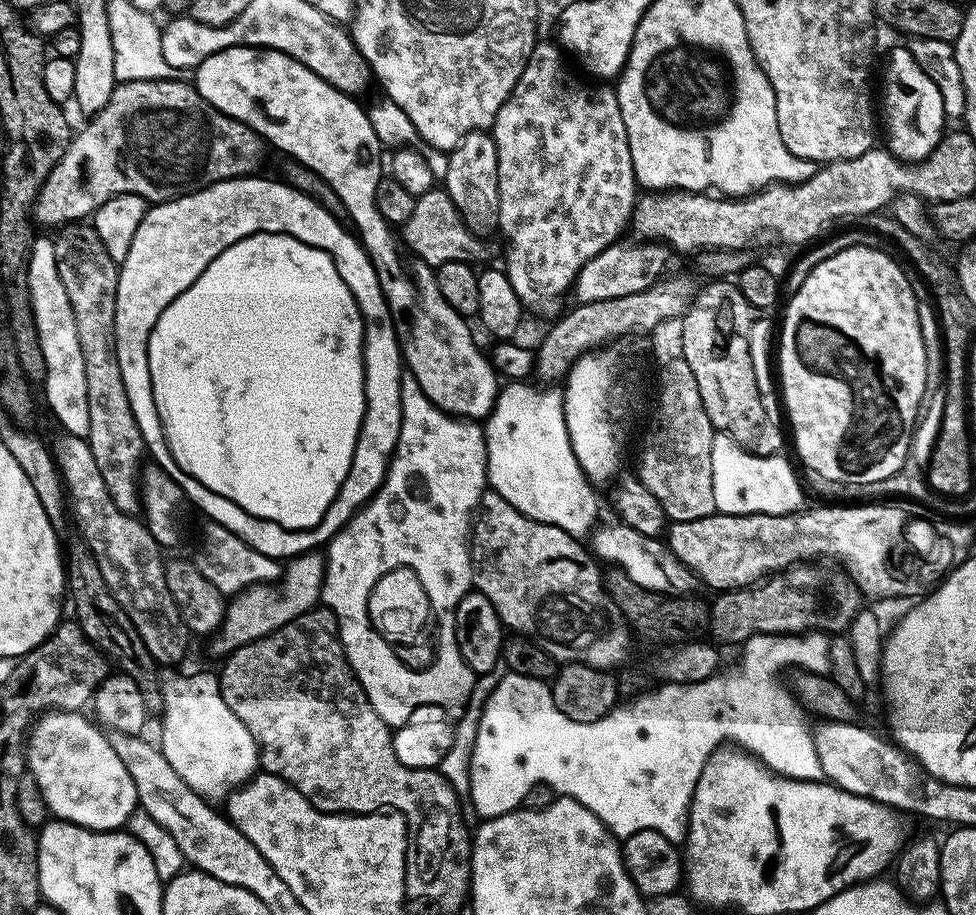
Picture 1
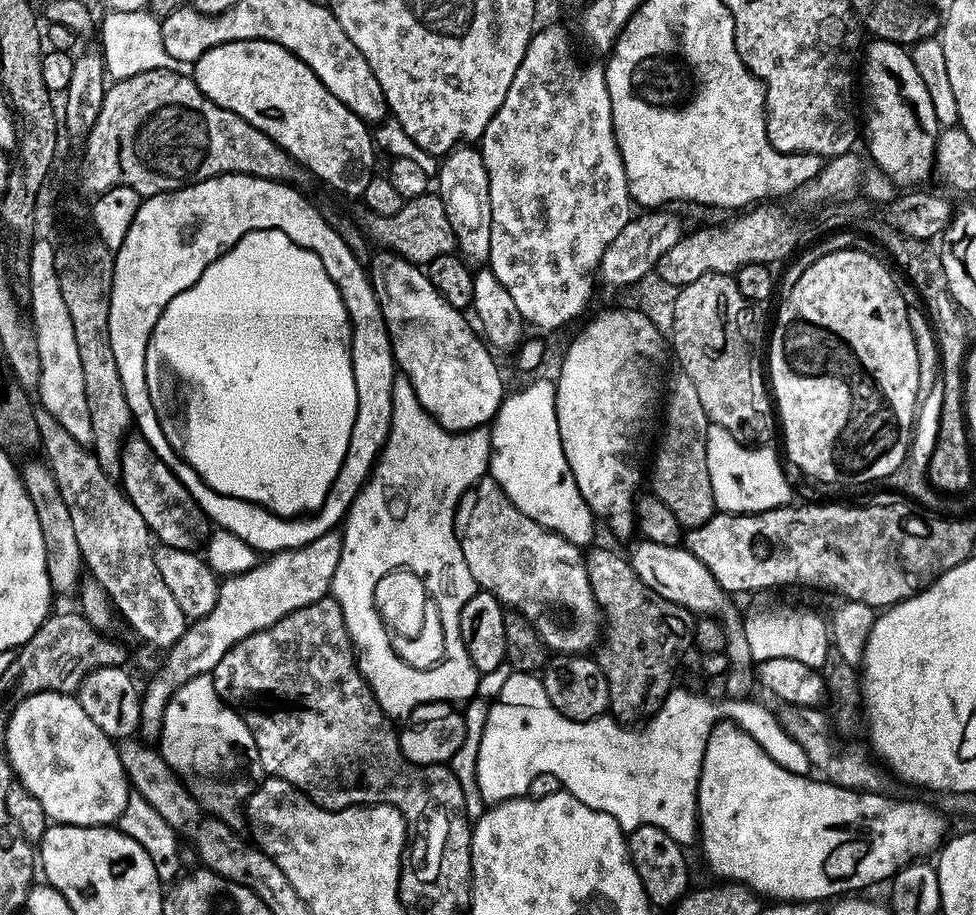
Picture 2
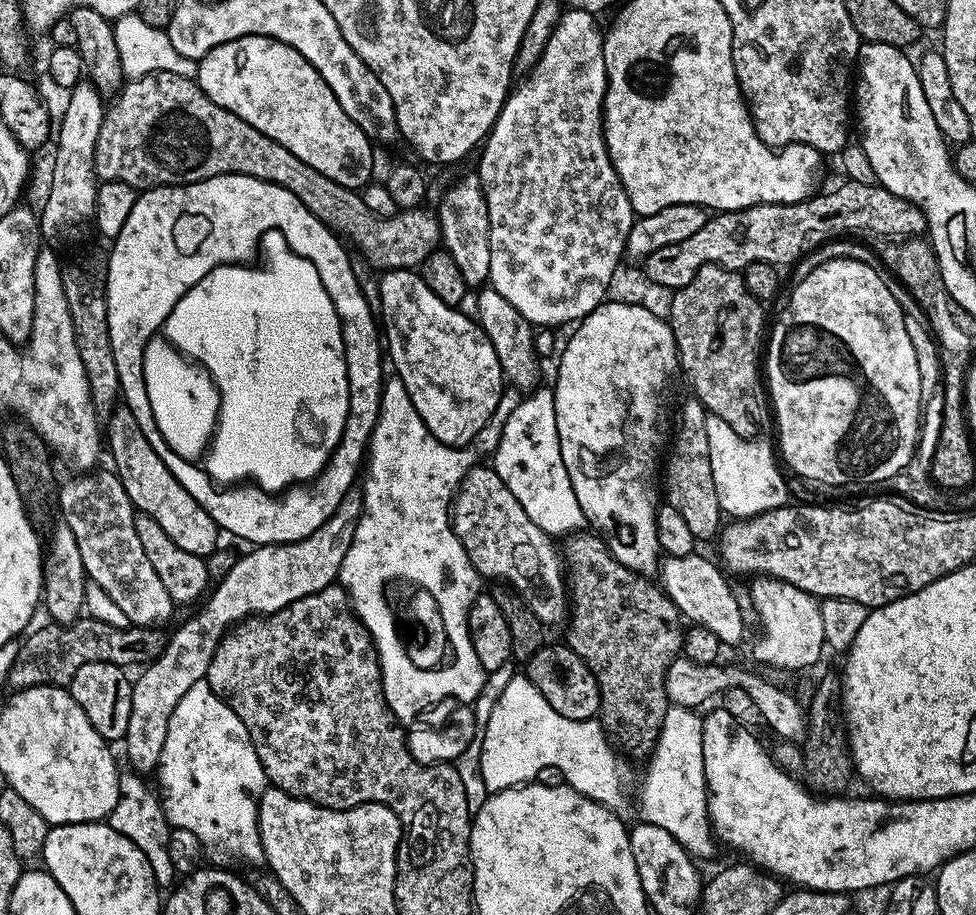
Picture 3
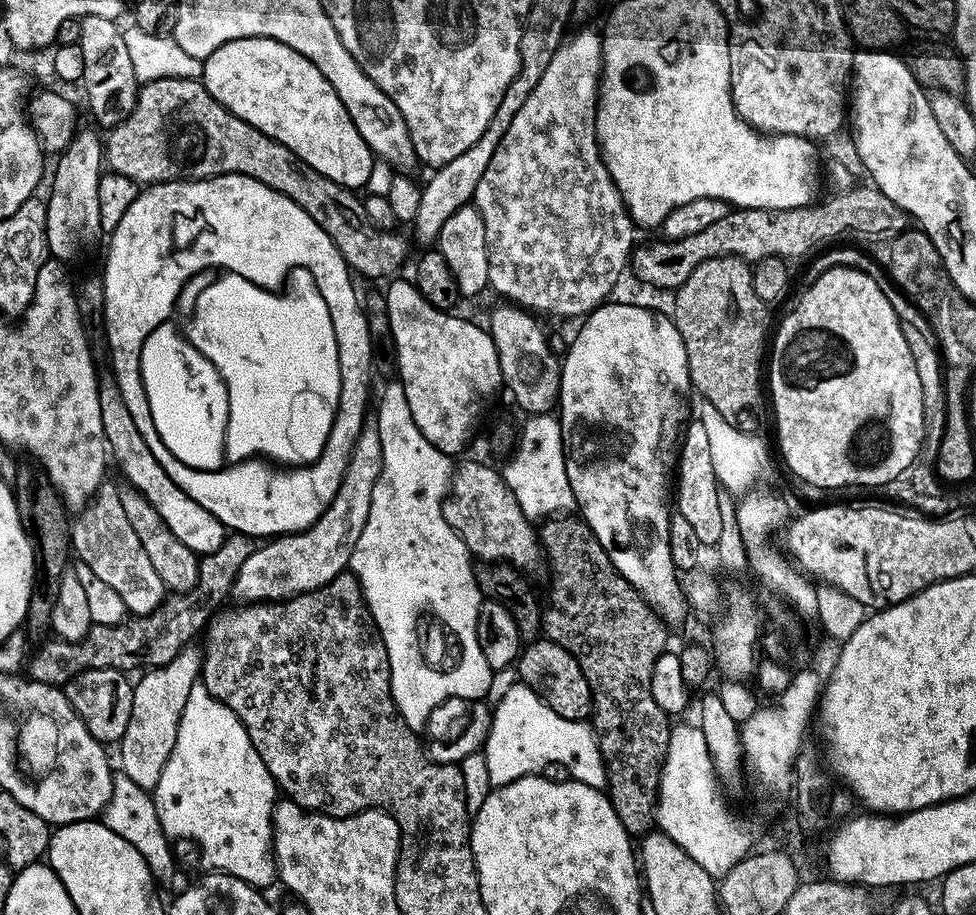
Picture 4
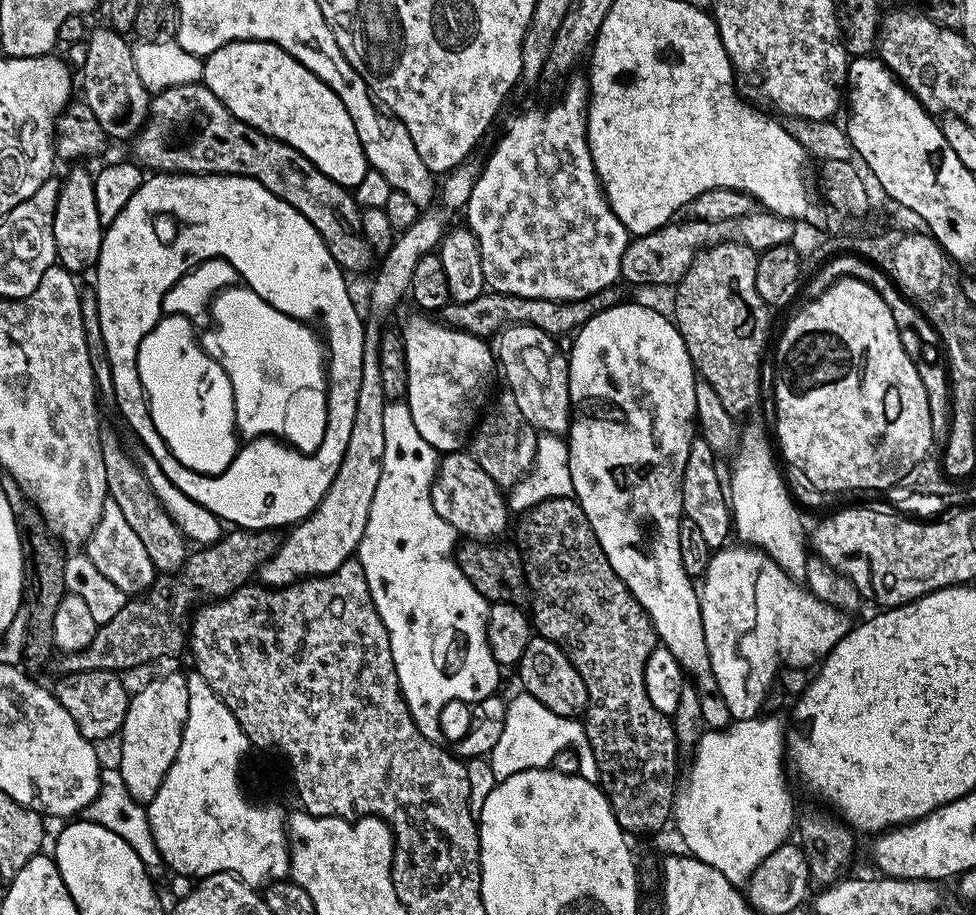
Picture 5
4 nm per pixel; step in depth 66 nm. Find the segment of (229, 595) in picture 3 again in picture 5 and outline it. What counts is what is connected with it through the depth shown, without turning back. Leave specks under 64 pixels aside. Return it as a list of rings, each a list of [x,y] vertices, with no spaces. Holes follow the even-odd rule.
[[[368,320],[364,329],[364,353],[362,354],[362,382],[358,386],[358,398],[354,410],[354,426],[350,426],[350,442],[346,442],[346,454],[338,466],[338,474],[334,474],[334,482],[330,482],[330,490],[322,498],[322,502],[305,520],[300,521],[287,533],[277,553],[258,569],[258,580],[269,588],[282,588],[285,584],[294,584],[297,580],[306,580],[310,576],[325,576],[347,560],[353,559],[356,547],[365,543],[368,527],[366,518],[370,518],[370,502],[374,502],[378,490],[378,478],[382,478],[382,450],[386,450],[386,438],[382,427],[382,410],[386,403],[382,388],[381,367],[379,366],[379,338],[382,324],[376,320]],[[183,671],[168,672],[131,693],[126,718],[118,733],[118,769],[126,790],[136,800],[147,802],[154,798],[154,794],[158,794],[158,786],[162,786],[178,754],[178,746],[182,746],[182,730],[186,726],[187,713],[188,678]]]

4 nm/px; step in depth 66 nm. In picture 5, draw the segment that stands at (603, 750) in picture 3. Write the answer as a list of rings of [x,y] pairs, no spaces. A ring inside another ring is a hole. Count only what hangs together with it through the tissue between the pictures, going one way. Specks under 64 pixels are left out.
[[[527,694],[519,695],[507,701],[508,709],[502,734],[498,734],[498,746],[494,746],[490,754],[493,774],[496,775],[497,781],[510,778],[510,774],[518,774],[522,770],[549,767],[553,758],[569,749],[574,750],[578,758],[578,775],[593,782],[599,781],[598,762],[590,750],[587,738],[584,737],[583,723],[570,716],[554,714],[554,710],[546,710],[546,706],[538,702],[538,698]]]

